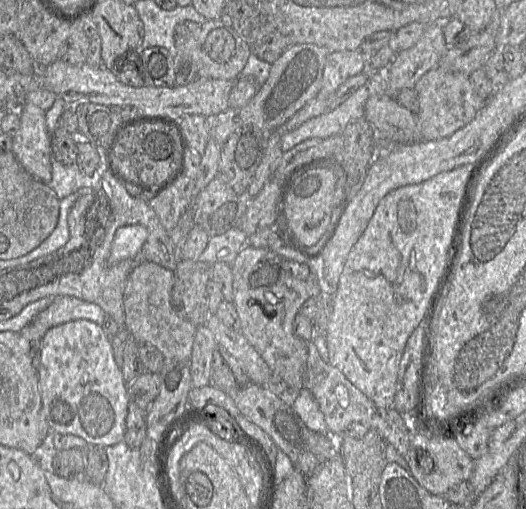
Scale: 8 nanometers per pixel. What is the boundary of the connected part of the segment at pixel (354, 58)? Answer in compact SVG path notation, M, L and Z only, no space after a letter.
M360 50L329 52L316 99L329 98L350 77L363 72L366 72L366 62Z

